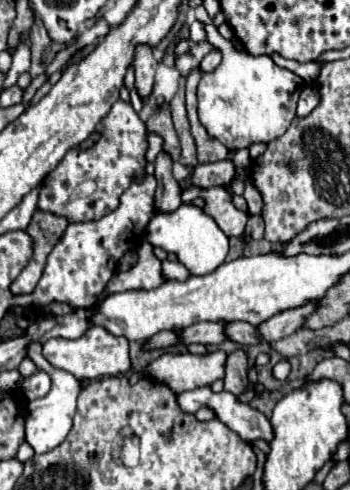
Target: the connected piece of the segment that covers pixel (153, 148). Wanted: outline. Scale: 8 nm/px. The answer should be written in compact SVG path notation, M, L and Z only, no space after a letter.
M148 136L148 150L146 150L146 160L154 162L156 156L162 150L162 138L160 136Z

